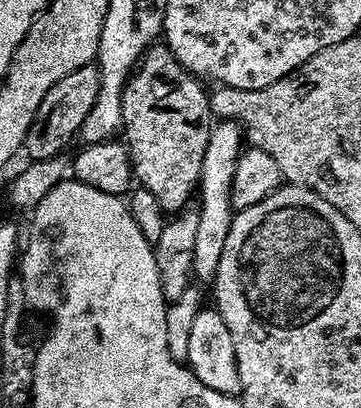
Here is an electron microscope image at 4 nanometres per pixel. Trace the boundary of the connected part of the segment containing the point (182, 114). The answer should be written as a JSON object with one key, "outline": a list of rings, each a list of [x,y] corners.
{"outline":[[[166,44],[150,46],[140,58],[135,73],[123,89],[123,125],[122,137],[127,150],[131,153],[133,178],[142,189],[153,192],[157,204],[168,215],[174,216],[180,210],[188,209],[187,202],[196,193],[201,164],[205,160],[205,148],[213,125],[211,99],[208,91],[203,91],[204,83],[190,72],[173,56]]]}

